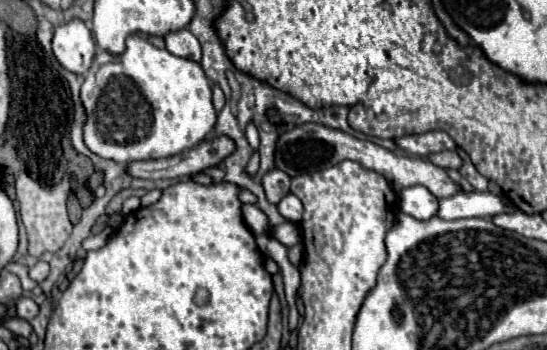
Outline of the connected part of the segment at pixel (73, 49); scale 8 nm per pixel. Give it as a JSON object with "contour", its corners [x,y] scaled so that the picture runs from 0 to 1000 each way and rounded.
{"contour":[[[128,57],[99,86],[95,149],[113,194],[154,217],[176,154],[176,120],[150,57]]]}

